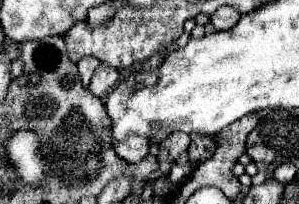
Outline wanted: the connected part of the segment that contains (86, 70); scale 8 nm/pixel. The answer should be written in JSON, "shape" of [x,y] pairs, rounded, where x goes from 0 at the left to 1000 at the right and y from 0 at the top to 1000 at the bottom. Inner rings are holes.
{"shape":[[[274,279],[268,299],[261,299],[261,348],[268,348],[268,377],[274,377],[274,417],[281,426],[294,426],[294,407],[301,407],[301,377],[308,377],[308,358],[314,358],[314,338],[334,319],[334,299],[321,289],[321,279]]]}

